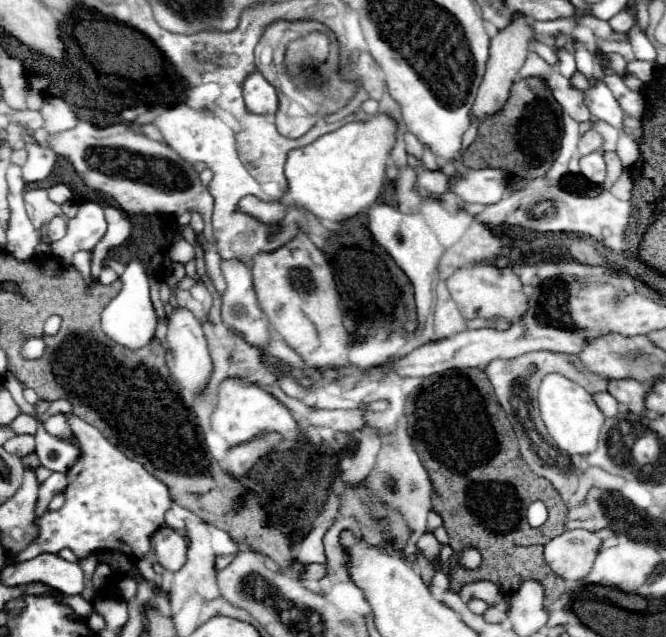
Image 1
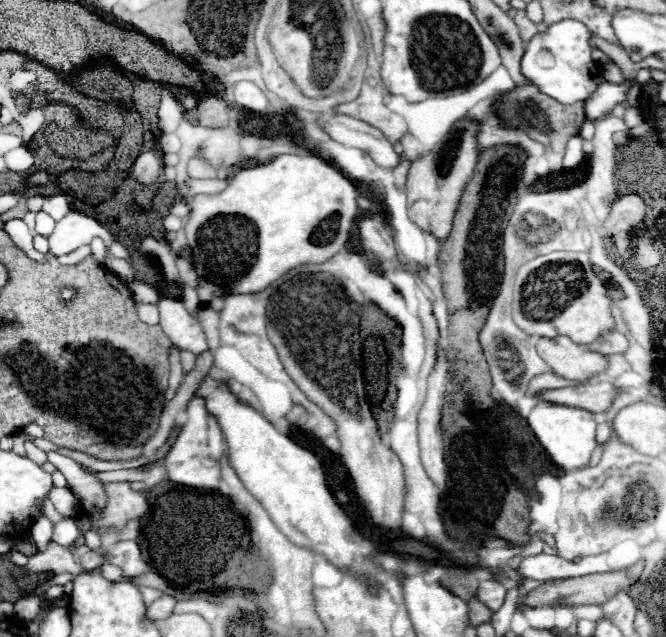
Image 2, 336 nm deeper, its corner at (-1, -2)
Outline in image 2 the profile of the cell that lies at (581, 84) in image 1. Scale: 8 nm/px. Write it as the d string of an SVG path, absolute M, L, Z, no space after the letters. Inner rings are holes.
M560 20L548 26L544 32L532 36L526 44L520 70L528 82L532 82L540 92L558 100L560 104L574 104L588 100L598 84L602 82L600 70L592 60L590 52L592 32L578 20Z

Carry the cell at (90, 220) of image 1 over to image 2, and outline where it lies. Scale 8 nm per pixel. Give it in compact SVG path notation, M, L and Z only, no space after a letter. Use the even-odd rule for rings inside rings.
M70 212L68 216L64 216L54 232L48 236L48 246L50 246L50 254L54 256L62 256L68 254L72 250L76 250L82 244L92 242L92 238L100 236L104 242L112 242L112 234L106 226L102 226L98 220L84 216L80 212Z

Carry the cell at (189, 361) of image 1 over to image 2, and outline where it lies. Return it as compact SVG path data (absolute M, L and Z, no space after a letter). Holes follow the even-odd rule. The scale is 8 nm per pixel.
M192 398L188 404L188 422L184 424L176 444L166 458L168 478L174 484L184 484L196 490L218 490L220 482L220 458L224 456L224 436L216 424L216 418L204 408L204 400Z

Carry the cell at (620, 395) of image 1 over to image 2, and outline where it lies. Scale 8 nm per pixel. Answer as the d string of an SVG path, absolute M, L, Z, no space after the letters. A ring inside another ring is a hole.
M554 336L552 340L548 340L548 338L538 338L536 350L540 352L540 358L542 358L558 376L562 376L562 378L566 378L566 380L572 380L572 382L582 382L582 380L586 380L586 378L592 378L592 376L604 372L606 366L608 366L606 356L596 354L596 352L588 352L582 344L572 342L568 336Z

